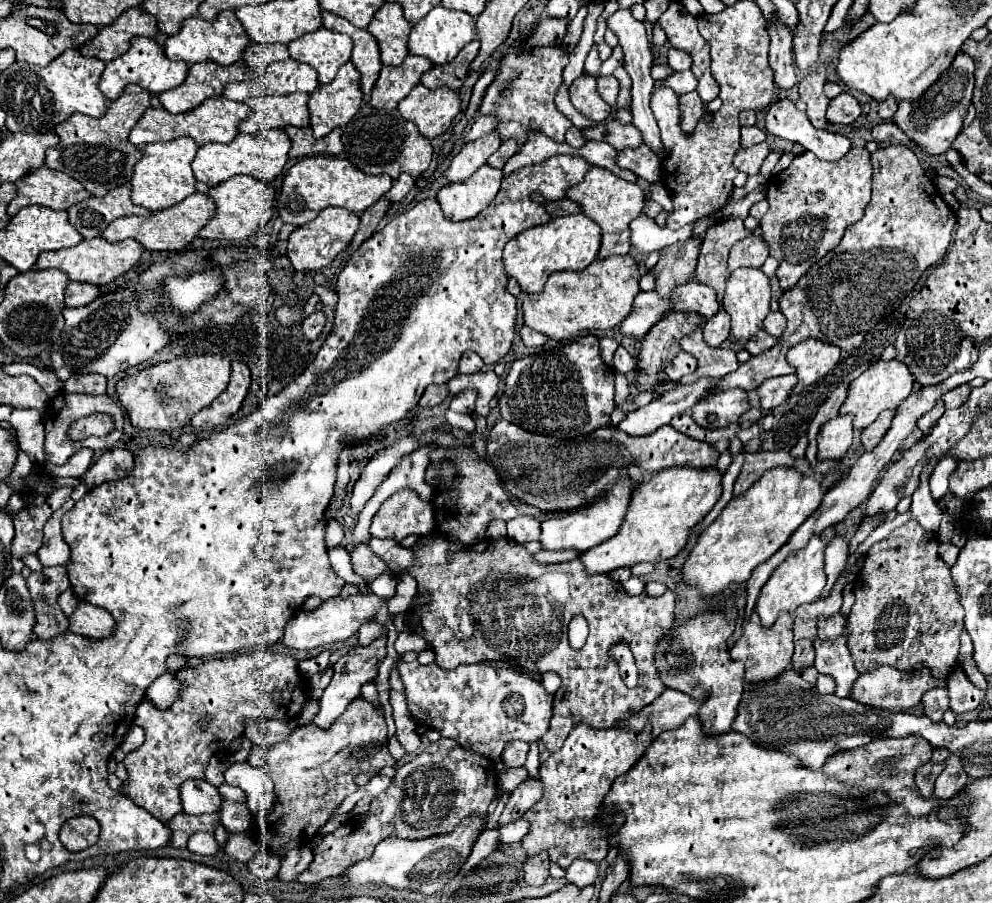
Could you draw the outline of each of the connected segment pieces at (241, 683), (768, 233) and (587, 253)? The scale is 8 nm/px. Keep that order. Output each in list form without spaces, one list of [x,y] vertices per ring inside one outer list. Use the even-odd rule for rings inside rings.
[[[256,650],[230,660],[208,660],[196,668],[182,668],[178,678],[186,688],[166,712],[156,710],[146,698],[138,704],[134,724],[144,728],[146,740],[138,750],[126,754],[124,766],[128,770],[128,780],[120,786],[124,796],[162,822],[168,822],[182,812],[180,784],[188,778],[204,778],[210,756],[226,752],[230,742],[244,732],[244,720],[290,720],[302,710],[302,704],[308,698],[298,662],[292,656],[268,650]],[[202,716],[212,716],[212,722],[204,732],[196,726]]]
[[[852,148],[836,162],[826,162],[812,152],[804,152],[786,170],[768,180],[766,200],[770,208],[760,220],[760,228],[770,256],[780,262],[776,276],[784,292],[794,288],[808,268],[840,242],[846,226],[862,218],[870,202],[870,182],[872,164],[866,148]]]
[[[584,214],[552,218],[550,222],[528,228],[506,242],[502,254],[504,268],[512,278],[518,280],[524,292],[540,292],[548,274],[562,270],[584,270],[590,262],[594,262],[600,248],[600,232],[600,226]]]

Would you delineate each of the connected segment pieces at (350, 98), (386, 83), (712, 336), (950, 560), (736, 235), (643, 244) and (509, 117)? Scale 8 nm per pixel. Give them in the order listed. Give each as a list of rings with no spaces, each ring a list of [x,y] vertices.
[[[346,62],[330,84],[318,86],[308,96],[310,126],[316,138],[326,136],[334,128],[348,124],[362,104],[360,74],[352,62]]]
[[[408,54],[400,66],[384,64],[380,70],[380,78],[374,84],[370,104],[374,108],[394,110],[398,102],[412,90],[412,86],[420,82],[420,76],[432,66],[434,64],[430,60],[414,54]]]
[[[720,308],[710,320],[702,326],[704,342],[710,346],[720,346],[730,336],[730,316]]]
[[[940,544],[940,548],[938,548],[938,552],[940,552],[940,556],[942,556],[942,560],[946,562],[946,564],[954,564],[956,562],[956,558],[958,558],[958,548],[954,546],[954,544]]]
[[[740,218],[720,220],[706,230],[702,250],[698,256],[696,280],[714,288],[720,304],[722,304],[726,280],[730,278],[730,272],[726,268],[728,250],[732,248],[732,244],[744,240],[746,236],[752,236],[752,232],[744,228],[744,222]]]
[[[642,214],[630,222],[630,244],[636,248],[640,254],[650,254],[656,250],[662,250],[678,240],[684,240],[692,234],[694,224],[688,224],[676,232],[672,232],[666,226],[658,226],[654,218]]]
[[[538,22],[526,24],[524,30],[520,32],[520,38],[512,44],[512,52],[508,52],[500,60],[496,78],[490,84],[490,88],[486,88],[486,94],[478,108],[478,114],[498,118],[498,128],[494,128],[494,132],[498,132],[502,142],[516,140],[518,150],[522,150],[530,132],[542,132],[554,142],[564,142],[566,132],[572,128],[572,122],[556,108],[556,102],[554,102],[564,82],[562,70],[568,64],[568,52],[558,46],[528,48],[526,40],[534,32],[536,24]]]

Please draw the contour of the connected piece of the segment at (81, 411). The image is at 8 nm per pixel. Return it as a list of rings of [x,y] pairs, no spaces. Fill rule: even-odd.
[[[60,392],[56,398],[52,398],[52,402],[48,404],[46,412],[44,412],[44,426],[46,426],[46,442],[44,442],[44,450],[46,450],[46,462],[50,464],[64,464],[68,462],[70,456],[74,456],[80,448],[88,446],[92,450],[108,450],[112,448],[120,436],[122,436],[122,428],[124,428],[124,412],[122,412],[122,406],[116,404],[110,396],[102,394],[102,396],[86,396],[86,394],[68,394],[68,392]],[[94,412],[108,412],[114,416],[116,420],[116,430],[104,438],[98,438],[98,436],[90,436],[82,442],[72,442],[68,436],[66,436],[66,430],[72,422],[76,422],[78,418],[82,416],[88,416],[88,414],[94,414]]]

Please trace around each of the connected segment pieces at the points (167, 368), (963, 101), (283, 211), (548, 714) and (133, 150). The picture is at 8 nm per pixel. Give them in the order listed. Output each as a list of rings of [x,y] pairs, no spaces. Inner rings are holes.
[[[194,354],[178,356],[170,362],[160,362],[138,374],[124,376],[116,382],[116,394],[124,404],[132,426],[144,430],[182,430],[190,424],[192,416],[210,406],[230,382],[230,358],[222,354]]]
[[[958,52],[952,66],[938,78],[934,86],[926,90],[926,94],[916,102],[900,102],[898,112],[894,114],[894,122],[906,132],[910,140],[914,140],[928,154],[944,154],[958,132],[962,130],[962,120],[968,112],[974,90],[974,60],[964,52]]]
[[[308,156],[300,158],[284,176],[282,190],[276,200],[278,216],[284,224],[302,226],[316,218],[316,214],[328,206],[340,206],[354,214],[362,214],[368,206],[380,200],[392,186],[388,174],[368,176],[354,168],[346,158],[336,156]]]
[[[400,660],[396,668],[404,684],[410,714],[418,726],[438,730],[442,736],[456,740],[462,748],[494,762],[500,760],[508,742],[538,742],[548,730],[548,722],[552,718],[552,694],[548,694],[542,684],[528,674],[494,668],[486,662],[442,670],[438,664],[422,666],[418,660]]]
[[[128,84],[118,100],[110,100],[108,112],[100,118],[90,118],[82,114],[74,114],[62,124],[58,124],[56,134],[60,142],[54,148],[46,150],[46,166],[54,170],[62,170],[68,176],[82,182],[82,186],[92,196],[104,196],[108,190],[130,182],[134,164],[142,158],[138,146],[128,142],[130,130],[142,118],[144,110],[150,106],[150,94],[134,84]]]

